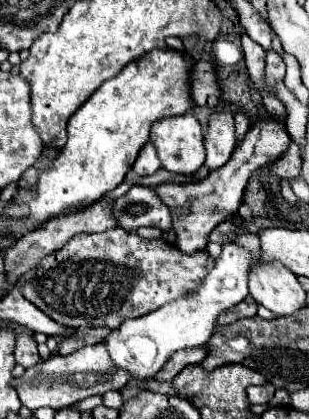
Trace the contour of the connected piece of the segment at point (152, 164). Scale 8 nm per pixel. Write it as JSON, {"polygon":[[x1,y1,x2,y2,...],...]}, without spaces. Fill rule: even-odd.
{"polygon":[[145,144,133,164,133,172,141,176,149,176,149,174,155,174,159,168,161,168,161,162,157,158,155,148,151,144]]}

